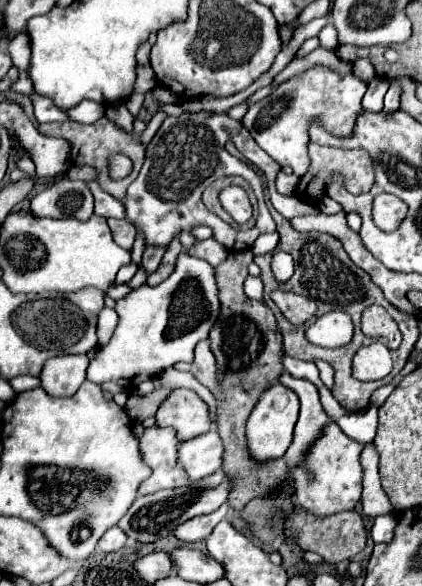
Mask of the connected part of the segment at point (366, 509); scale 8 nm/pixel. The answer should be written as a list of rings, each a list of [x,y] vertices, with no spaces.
[[[373,442],[367,443],[363,449],[363,467],[365,467],[365,477],[363,477],[363,513],[369,517],[377,517],[383,513],[393,511],[391,503],[379,483],[379,456],[375,451]]]

